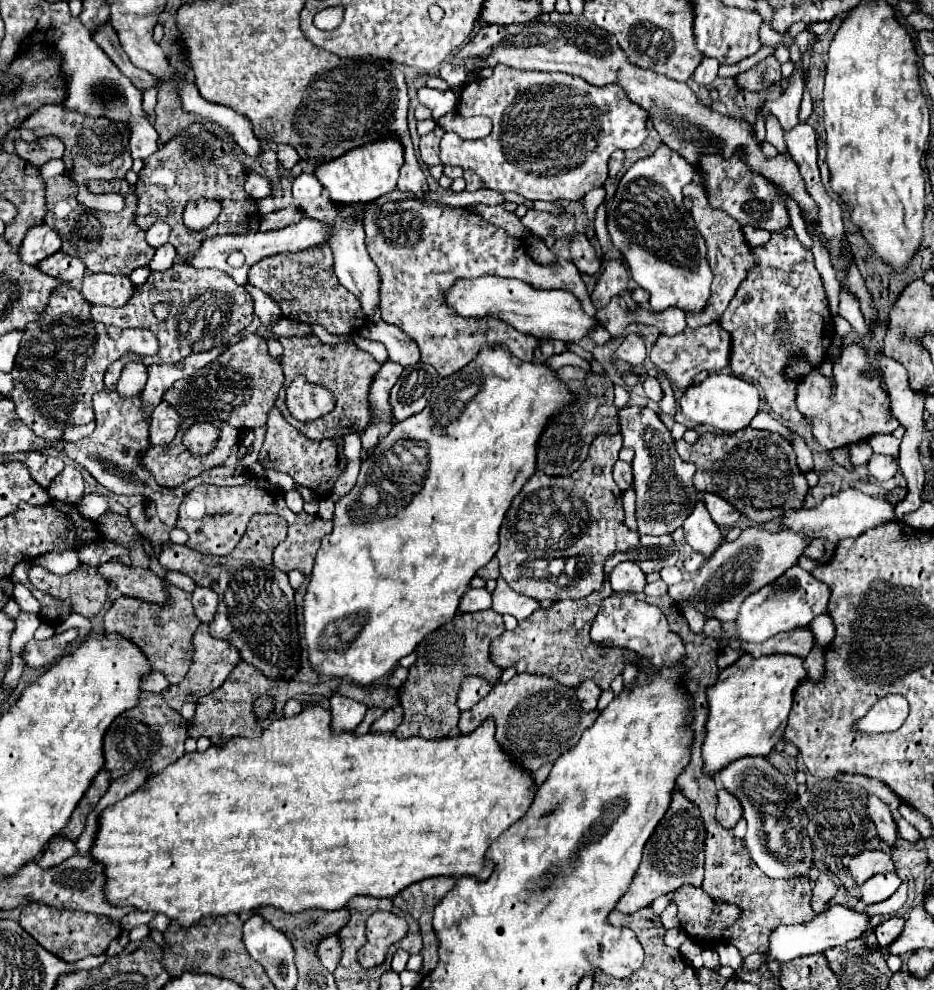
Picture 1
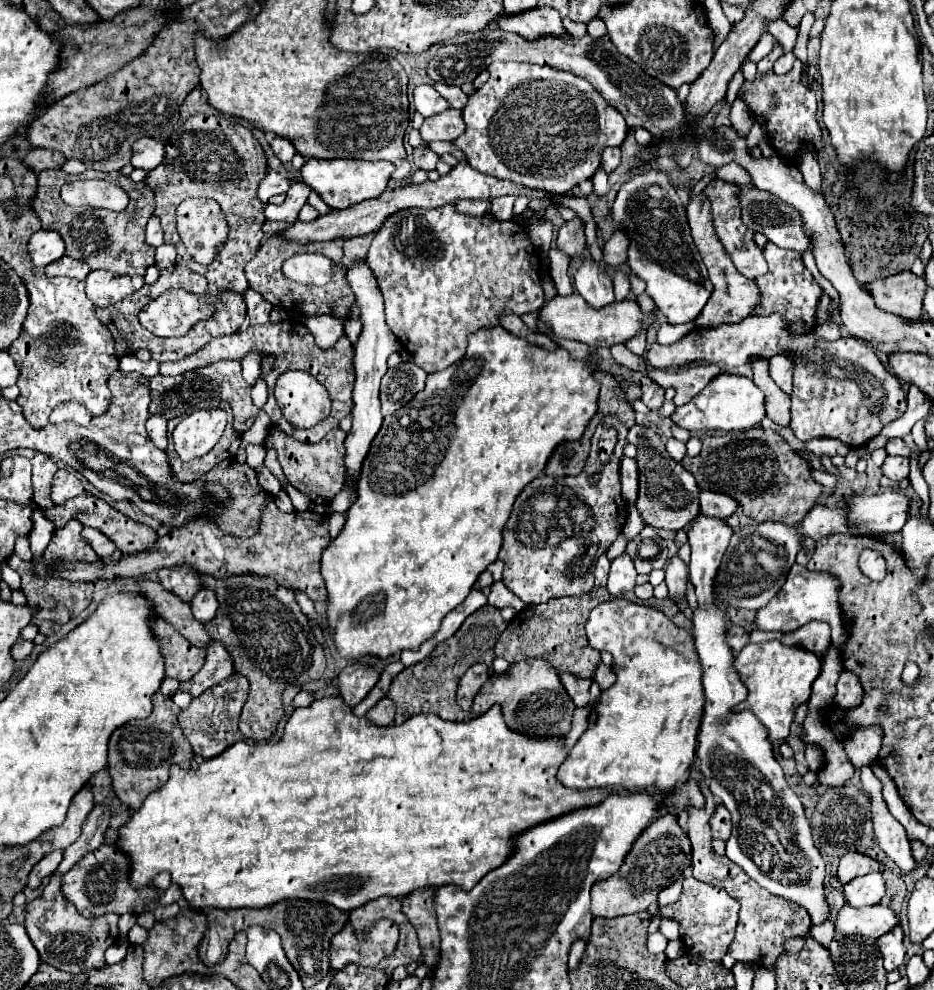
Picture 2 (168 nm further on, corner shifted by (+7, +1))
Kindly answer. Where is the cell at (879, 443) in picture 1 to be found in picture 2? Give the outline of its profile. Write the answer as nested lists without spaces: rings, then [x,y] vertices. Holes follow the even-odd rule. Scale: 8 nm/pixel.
[[[890,439],[888,445],[886,445],[886,451],[890,455],[902,455],[902,457],[906,455],[906,457],[910,457],[910,449],[908,449],[908,445],[902,439]]]

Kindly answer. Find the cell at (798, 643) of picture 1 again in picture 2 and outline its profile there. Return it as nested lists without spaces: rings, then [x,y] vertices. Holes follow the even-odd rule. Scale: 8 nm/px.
[[[810,621],[802,629],[784,635],[782,641],[786,645],[802,645],[812,653],[822,655],[830,647],[830,625],[822,621]]]

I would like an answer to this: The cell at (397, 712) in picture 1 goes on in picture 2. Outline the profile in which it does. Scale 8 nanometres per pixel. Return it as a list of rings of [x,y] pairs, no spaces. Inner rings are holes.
[[[384,697],[378,705],[374,705],[366,713],[366,717],[370,717],[370,721],[374,721],[376,725],[392,725],[394,723],[394,713],[396,713],[394,701],[390,701],[388,697]]]

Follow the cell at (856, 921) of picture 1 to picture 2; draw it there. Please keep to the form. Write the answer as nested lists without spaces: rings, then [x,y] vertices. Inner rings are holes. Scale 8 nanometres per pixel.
[[[844,905],[836,919],[836,931],[842,935],[866,935],[866,937],[882,937],[896,925],[900,925],[898,915],[886,905],[872,905],[872,907],[852,907]]]

